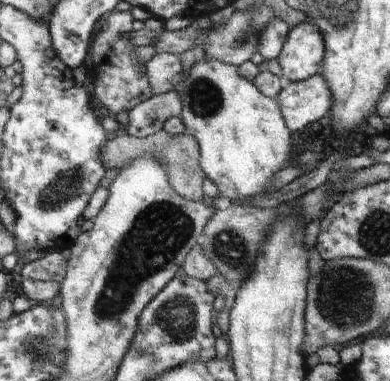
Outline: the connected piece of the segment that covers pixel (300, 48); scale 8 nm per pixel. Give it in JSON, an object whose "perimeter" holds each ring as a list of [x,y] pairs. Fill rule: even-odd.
{"perimeter":[[[313,20],[301,22],[295,28],[290,28],[289,34],[281,49],[281,54],[276,58],[283,69],[283,76],[291,82],[301,82],[322,72],[323,58],[325,55],[324,39],[319,28],[313,24]]]}

